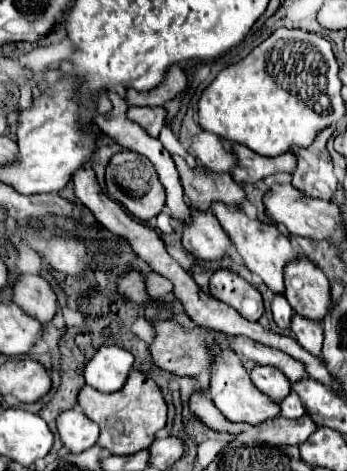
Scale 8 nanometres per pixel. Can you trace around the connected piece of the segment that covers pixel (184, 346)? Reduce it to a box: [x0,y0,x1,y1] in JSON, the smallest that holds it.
[150,321,228,377]

